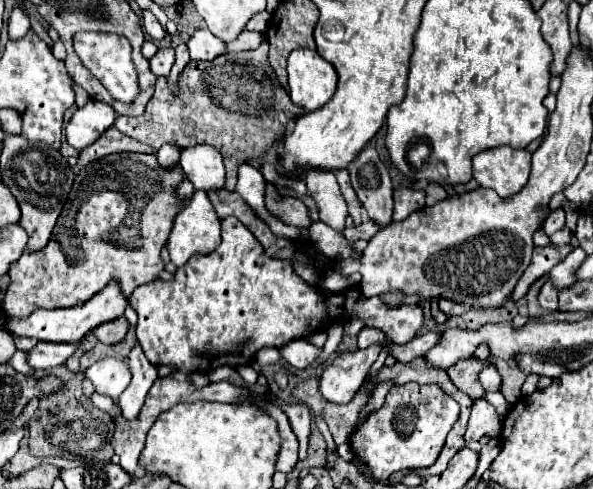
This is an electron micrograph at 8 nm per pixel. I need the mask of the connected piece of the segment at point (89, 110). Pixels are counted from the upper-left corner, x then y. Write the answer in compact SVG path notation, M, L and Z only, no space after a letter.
M90 99L72 115L70 123L66 125L66 139L74 149L82 151L90 143L94 143L102 135L102 131L112 127L114 119L116 113L108 103Z

